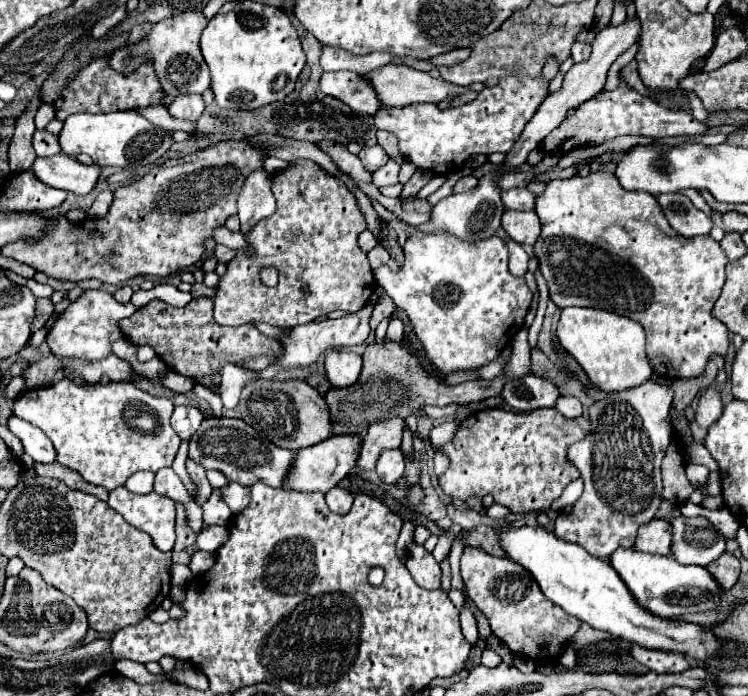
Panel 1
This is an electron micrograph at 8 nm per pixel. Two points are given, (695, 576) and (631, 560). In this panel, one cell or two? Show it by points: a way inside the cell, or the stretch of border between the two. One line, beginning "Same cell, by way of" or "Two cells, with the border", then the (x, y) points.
Same cell, by way of (663, 580)

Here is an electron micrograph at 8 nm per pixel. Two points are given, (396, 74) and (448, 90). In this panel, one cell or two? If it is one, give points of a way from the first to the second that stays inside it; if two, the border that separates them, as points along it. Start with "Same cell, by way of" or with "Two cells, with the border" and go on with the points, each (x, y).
Same cell, by way of (420, 92)

